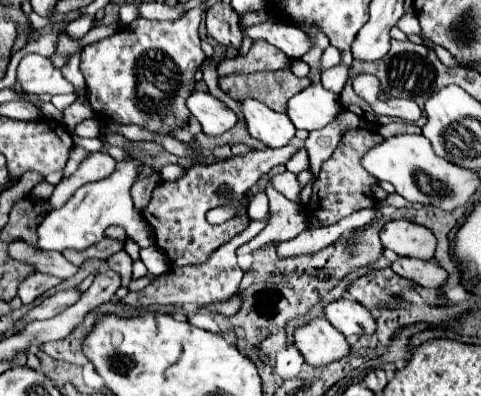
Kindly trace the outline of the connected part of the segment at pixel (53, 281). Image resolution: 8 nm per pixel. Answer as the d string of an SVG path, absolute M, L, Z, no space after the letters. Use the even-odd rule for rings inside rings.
M34 273L30 277L26 277L20 287L18 287L18 297L22 299L24 305L32 303L36 297L40 297L42 293L46 293L48 289L60 285L64 279L52 277L52 275L42 275L42 273Z

